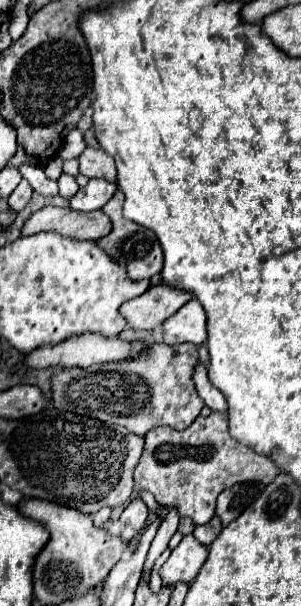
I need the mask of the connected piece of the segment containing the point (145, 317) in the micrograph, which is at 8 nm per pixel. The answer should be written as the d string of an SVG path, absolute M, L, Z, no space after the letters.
M151 285L143 295L131 299L121 305L121 315L127 319L129 327L133 329L155 329L167 317L179 311L193 295L183 289L175 289L169 285Z

